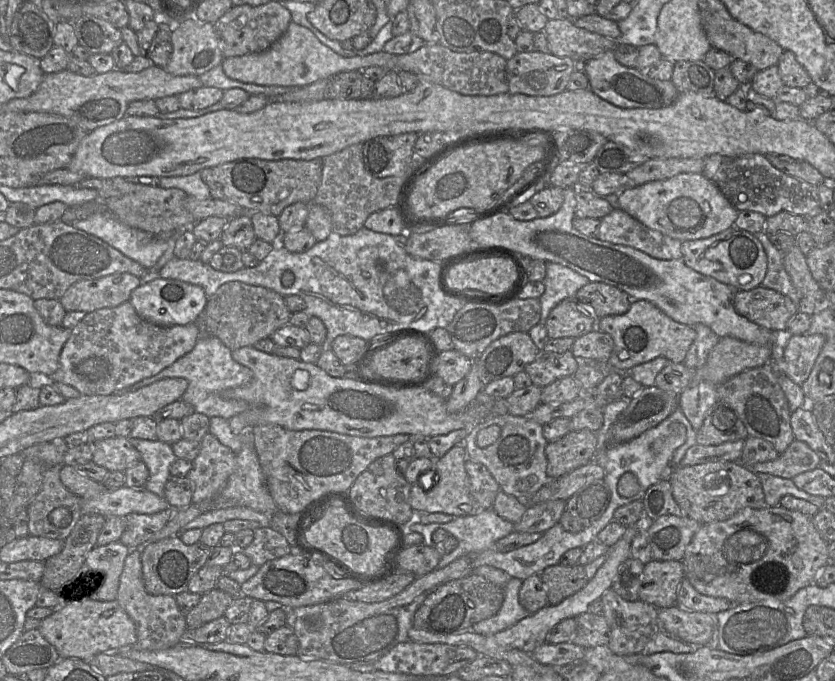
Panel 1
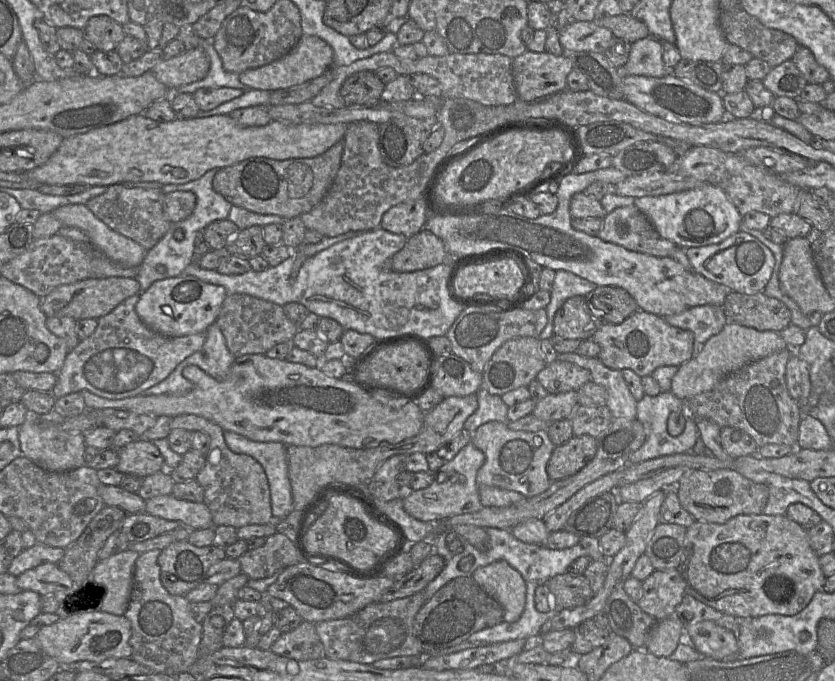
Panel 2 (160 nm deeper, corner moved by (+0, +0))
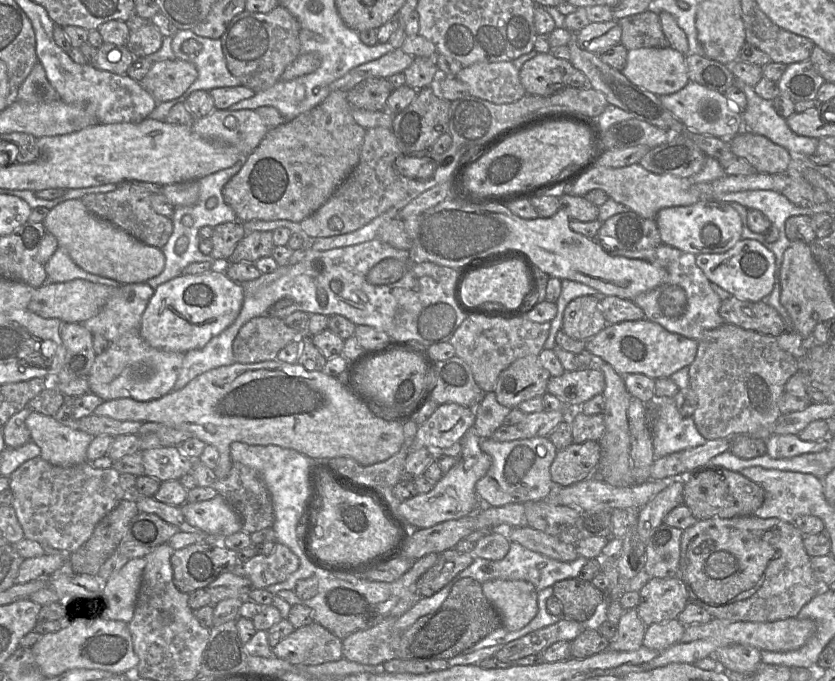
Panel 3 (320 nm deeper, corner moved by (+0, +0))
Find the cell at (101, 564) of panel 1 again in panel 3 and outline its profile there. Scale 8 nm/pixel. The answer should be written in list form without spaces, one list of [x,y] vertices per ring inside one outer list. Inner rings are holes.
[[[145,558],[130,559],[105,581],[102,596],[105,600],[99,601],[105,605],[97,603],[98,609],[92,605],[90,608],[94,608],[99,617],[128,624],[134,616],[145,565]]]

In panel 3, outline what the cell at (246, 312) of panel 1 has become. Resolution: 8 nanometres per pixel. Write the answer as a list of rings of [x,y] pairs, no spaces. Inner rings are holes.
[[[269,315],[255,317],[240,328],[233,341],[233,355],[235,361],[242,364],[275,360],[279,351],[297,338],[299,334],[288,327],[283,319]]]

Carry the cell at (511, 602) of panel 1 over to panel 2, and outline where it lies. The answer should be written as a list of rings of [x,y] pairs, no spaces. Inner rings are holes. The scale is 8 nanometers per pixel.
[[[526,582],[525,608],[516,622],[501,622],[490,628],[472,634],[469,641],[484,641],[482,643],[496,644],[511,640],[526,640],[529,644],[540,644],[542,626],[552,613],[542,613],[535,606],[535,590],[539,583]]]

